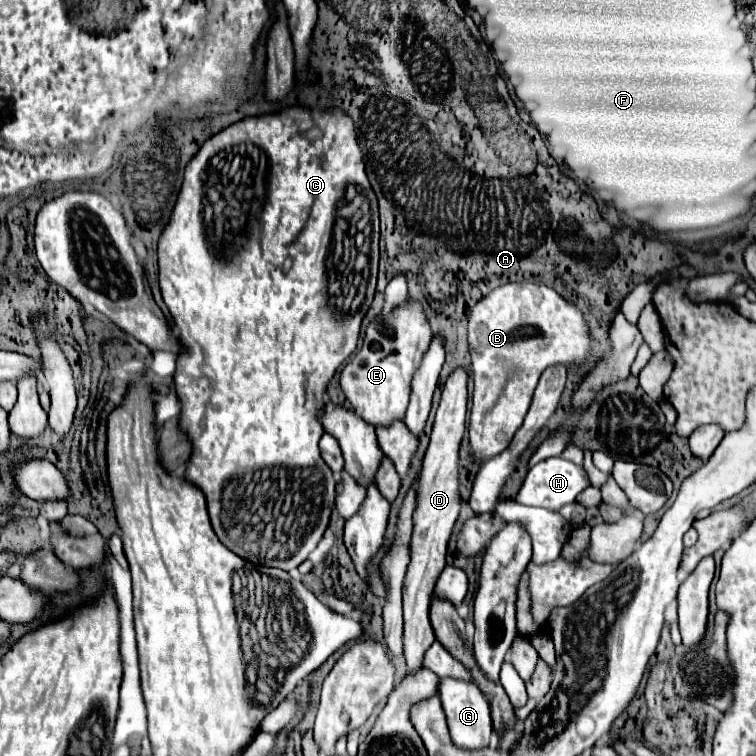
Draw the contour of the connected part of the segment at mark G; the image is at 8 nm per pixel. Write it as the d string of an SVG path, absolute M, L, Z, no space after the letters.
M440 678L438 684L438 696L442 700L442 708L448 720L450 736L452 742L460 748L484 748L490 742L490 730L492 730L492 720L490 720L490 706L484 694L478 690L476 684L468 680L456 680L456 678Z

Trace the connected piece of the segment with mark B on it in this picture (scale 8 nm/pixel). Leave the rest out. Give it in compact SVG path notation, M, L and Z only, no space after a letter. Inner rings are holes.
M524 282L500 286L472 308L468 340L474 380L468 440L472 462L482 464L508 448L530 408L538 378L548 366L586 366L590 336L574 304L548 286ZM522 328L534 328L534 334L524 334Z

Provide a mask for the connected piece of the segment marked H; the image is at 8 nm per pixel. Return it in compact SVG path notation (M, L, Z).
M558 456L558 458L542 460L540 464L536 464L528 472L528 476L526 476L520 492L516 494L516 500L520 504L526 504L526 506L540 506L540 508L546 508L546 510L558 510L564 504L574 502L576 496L586 486L590 486L590 480L588 480L588 474L584 472L584 468L576 466L574 462L568 462L568 460L564 460L564 458Z

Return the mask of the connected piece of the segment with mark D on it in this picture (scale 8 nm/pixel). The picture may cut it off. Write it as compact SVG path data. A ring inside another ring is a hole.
M456 368L442 388L442 400L436 412L436 422L430 436L430 446L424 456L424 470L420 476L418 508L414 512L414 534L410 542L410 566L406 572L404 596L404 656L410 670L422 666L422 656L436 640L428 610L434 584L446 566L446 544L450 540L454 522L460 512L460 484L458 484L458 448L466 430L466 404L468 404L468 372Z

